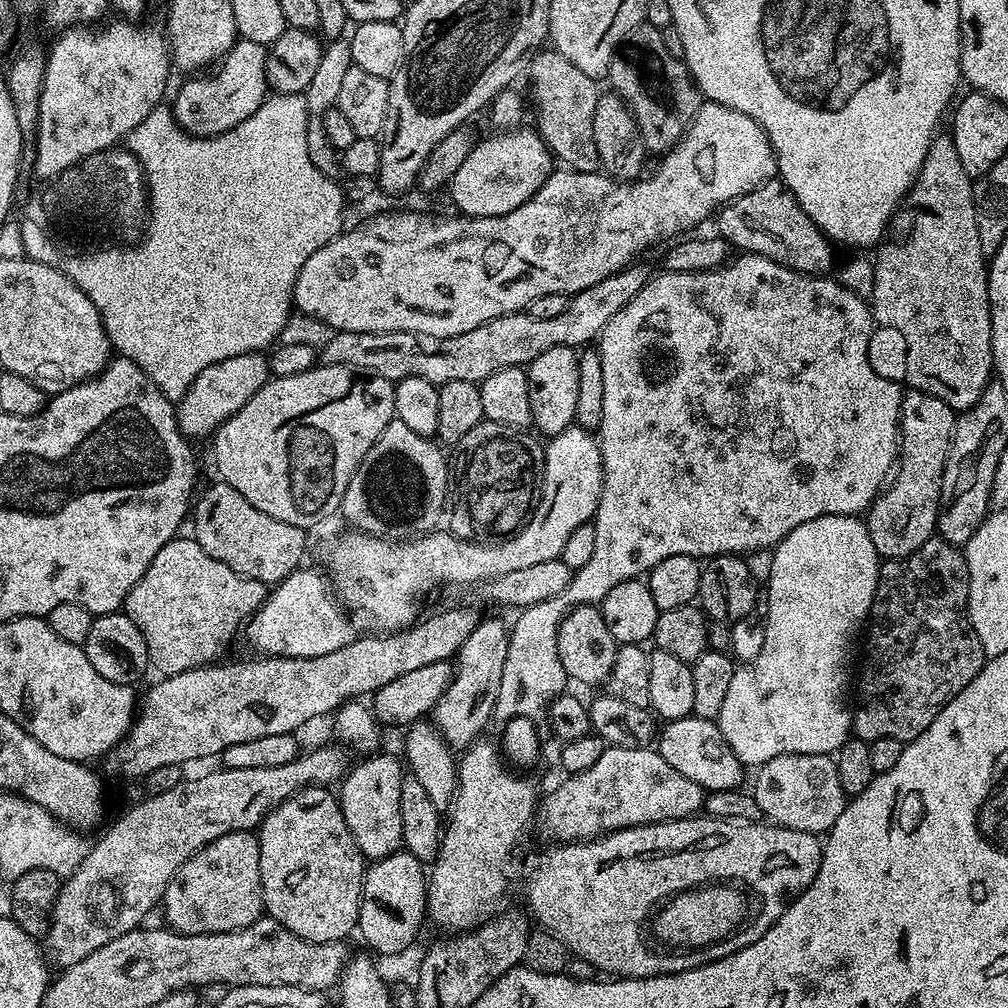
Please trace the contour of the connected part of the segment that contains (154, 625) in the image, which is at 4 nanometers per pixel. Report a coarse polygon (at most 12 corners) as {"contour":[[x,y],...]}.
{"contour":[[171,540],[124,599],[161,677],[219,661],[266,586]]}

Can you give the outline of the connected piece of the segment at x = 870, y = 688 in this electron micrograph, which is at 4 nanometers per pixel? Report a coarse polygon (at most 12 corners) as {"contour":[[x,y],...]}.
{"contour":[[963,551],[884,560],[855,739],[918,738],[983,670]]}

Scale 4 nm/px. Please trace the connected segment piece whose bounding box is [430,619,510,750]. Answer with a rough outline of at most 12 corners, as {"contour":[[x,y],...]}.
{"contour":[[481,619],[430,713],[452,750],[493,719],[507,623]]}

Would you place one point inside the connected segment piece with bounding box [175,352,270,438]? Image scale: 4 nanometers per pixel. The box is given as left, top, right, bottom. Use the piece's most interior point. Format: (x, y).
(221, 390)

